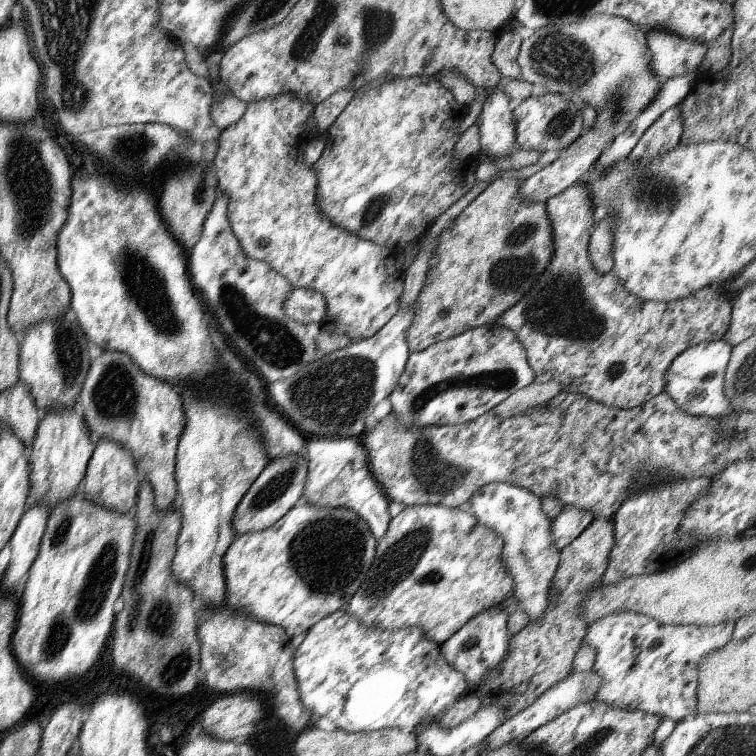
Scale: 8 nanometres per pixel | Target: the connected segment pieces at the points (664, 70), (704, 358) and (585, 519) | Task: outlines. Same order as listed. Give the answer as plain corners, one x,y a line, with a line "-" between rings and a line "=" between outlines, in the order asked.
645,30
645,40
649,54
649,72
663,84
667,78
677,78
701,64
707,44
699,40
683,40
675,32
665,30
=
722,338
715,341
701,342
689,346
679,356
675,356
665,372
663,391
675,402
677,408
691,416
707,416
707,418
723,418
735,412
725,396
723,396
723,375
730,357
731,347
=
564,506
561,512
551,519
551,540
557,550
575,540
592,521
592,514
583,509

